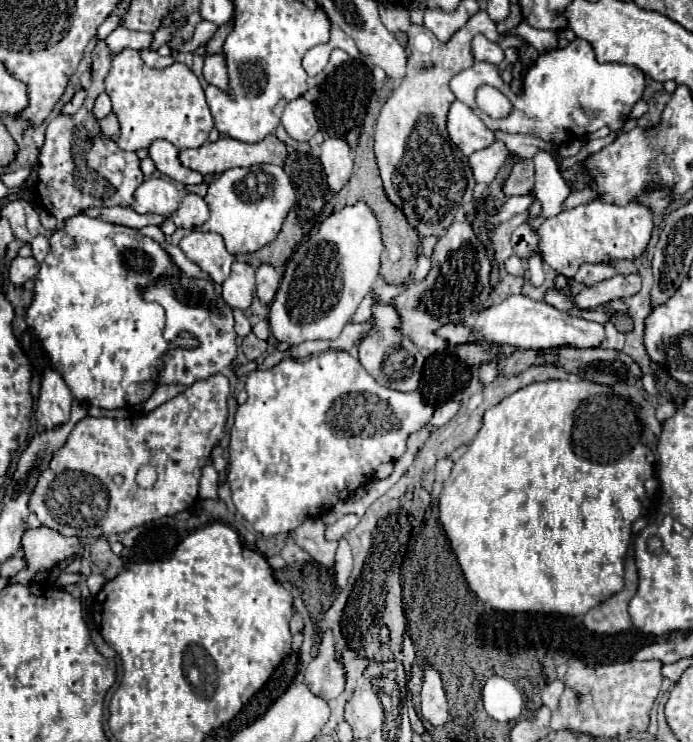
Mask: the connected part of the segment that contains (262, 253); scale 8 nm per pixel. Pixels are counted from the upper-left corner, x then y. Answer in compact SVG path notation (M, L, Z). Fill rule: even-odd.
M291 152L291 154L287 156L287 160L285 160L285 172L287 172L287 176L291 178L291 182L293 182L293 186L295 186L297 202L295 202L295 206L291 208L289 216L285 218L283 228L281 228L279 236L275 238L275 246L273 246L273 242L271 242L271 244L267 244L265 248L261 248L259 252L235 256L237 260L243 260L243 262L251 264L253 268L261 266L263 262L273 264L273 266L277 266L277 268L285 266L287 260L291 258L295 246L297 246L297 244L303 240L303 236L317 224L319 212L321 212L321 208L325 206L325 196L327 196L329 190L327 190L327 182L325 182L325 174L323 174L323 168L321 168L321 164L319 164L319 158L315 158L313 154L295 154L295 152Z

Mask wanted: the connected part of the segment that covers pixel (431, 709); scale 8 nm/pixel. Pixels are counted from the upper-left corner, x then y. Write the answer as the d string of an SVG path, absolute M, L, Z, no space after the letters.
M423 664L423 686L421 686L421 716L433 726L447 722L449 706L441 686L439 672L429 664Z

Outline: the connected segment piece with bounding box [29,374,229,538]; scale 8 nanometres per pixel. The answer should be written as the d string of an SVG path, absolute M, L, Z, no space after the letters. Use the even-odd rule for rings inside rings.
M217 374L207 380L199 380L175 398L155 408L149 414L133 418L91 418L85 416L73 428L67 444L53 456L49 470L41 474L29 508L37 514L43 526L49 526L63 536L97 538L109 534L121 534L131 528L143 526L145 522L175 516L177 512L189 510L197 502L199 478L203 466L211 464L211 452L225 438L225 426L229 418L227 410L229 380ZM143 466L157 470L157 482L151 488L141 488L135 482L137 472Z

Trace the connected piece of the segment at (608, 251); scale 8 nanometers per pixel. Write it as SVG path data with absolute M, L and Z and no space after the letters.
M593 200L573 210L559 212L557 216L545 220L537 236L539 236L539 250L543 262L555 268L563 276L575 276L579 266L585 262L599 264L605 260L639 258L649 244L651 232L653 232L653 218L647 206L639 202L627 206L613 206Z

